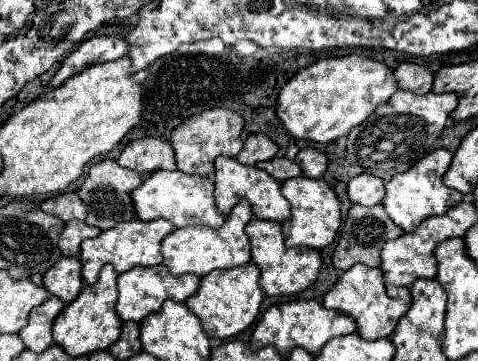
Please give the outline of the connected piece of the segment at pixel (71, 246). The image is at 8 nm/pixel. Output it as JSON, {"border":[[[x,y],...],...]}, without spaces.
{"border":[[[73,219],[65,225],[63,233],[61,233],[61,239],[59,239],[59,247],[61,247],[61,253],[65,257],[77,257],[81,253],[81,241],[85,239],[91,239],[91,237],[97,237],[101,233],[101,229],[97,227],[91,227],[87,225],[85,221],[79,221],[79,219]]]}

